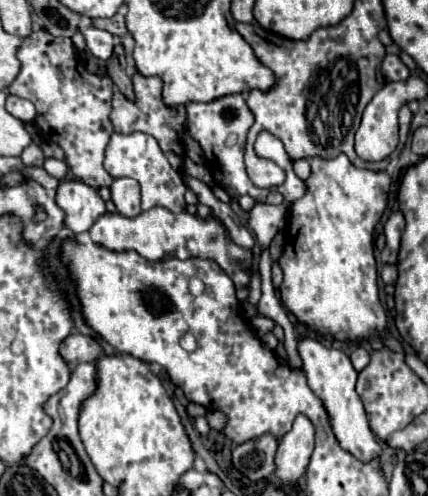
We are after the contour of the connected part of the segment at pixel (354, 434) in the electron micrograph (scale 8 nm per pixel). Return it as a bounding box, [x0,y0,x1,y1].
[298,337,382,461]

